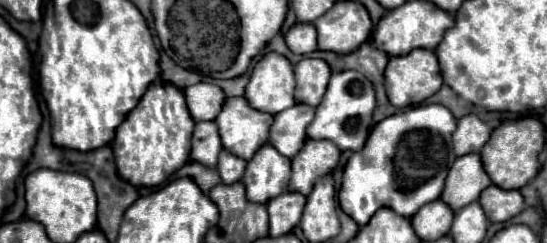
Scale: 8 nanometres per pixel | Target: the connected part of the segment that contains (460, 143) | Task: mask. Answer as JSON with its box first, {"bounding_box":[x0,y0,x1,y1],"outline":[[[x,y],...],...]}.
{"bounding_box":[453,113,491,155],"outline":[[[475,113],[457,119],[457,129],[453,131],[453,151],[455,155],[467,155],[471,151],[479,153],[487,143],[491,129]]]}

